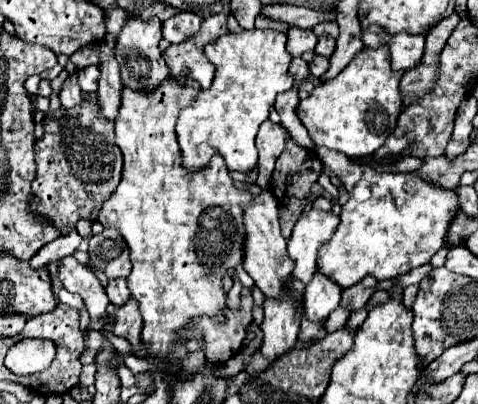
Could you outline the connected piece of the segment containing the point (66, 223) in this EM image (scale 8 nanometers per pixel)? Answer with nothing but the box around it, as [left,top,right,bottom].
[31,103,123,235]

